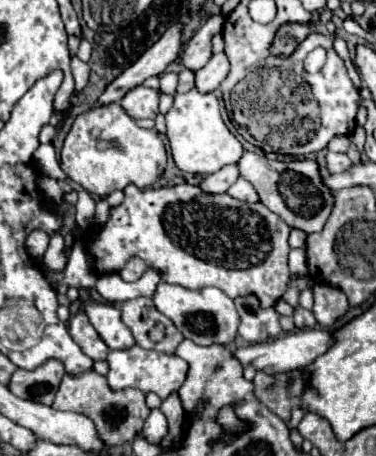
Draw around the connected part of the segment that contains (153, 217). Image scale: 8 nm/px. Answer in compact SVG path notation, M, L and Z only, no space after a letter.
M128 185L124 189L124 201L110 209L110 217L102 227L90 227L84 239L88 267L94 275L120 273L128 259L140 257L150 269L164 277L166 283L176 283L188 289L218 287L230 299L254 295L262 307L274 307L288 287L288 235L290 227L262 203L246 203L226 195L226 207L218 205L216 195L202 191L196 185L174 187L146 187Z

